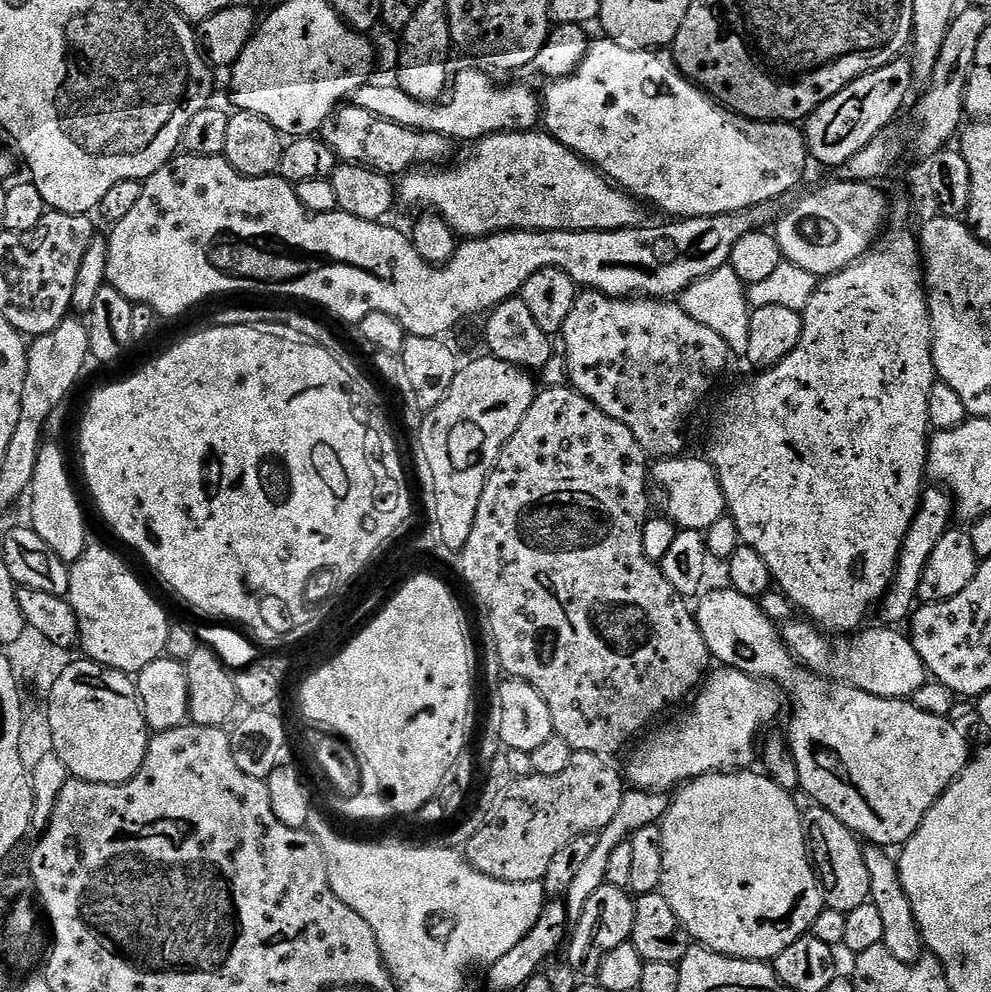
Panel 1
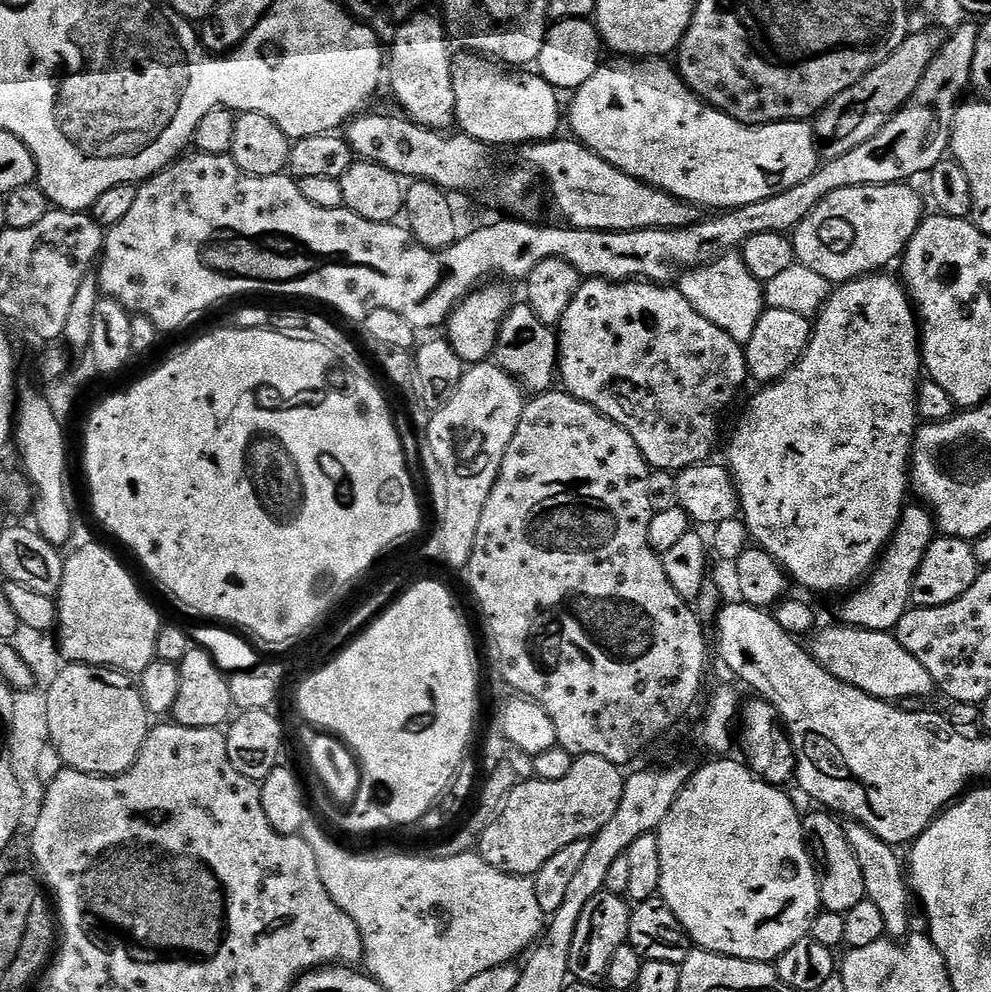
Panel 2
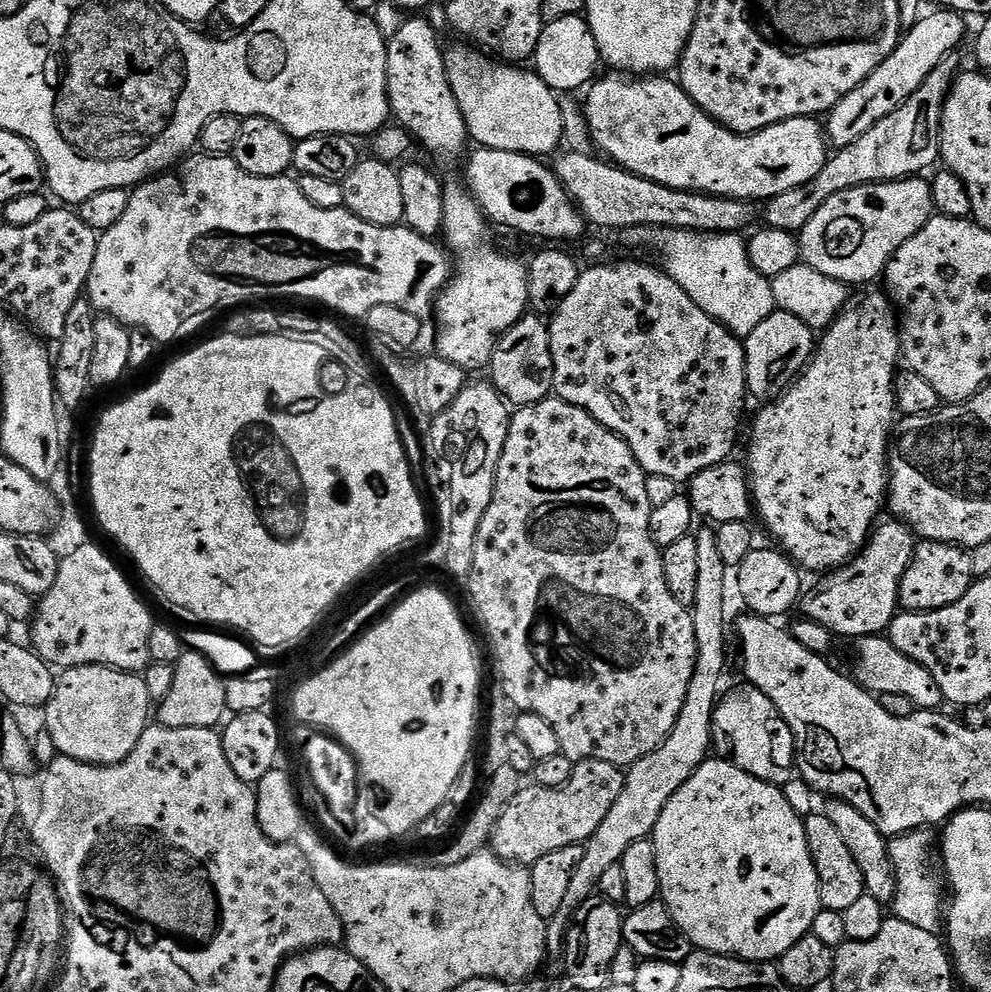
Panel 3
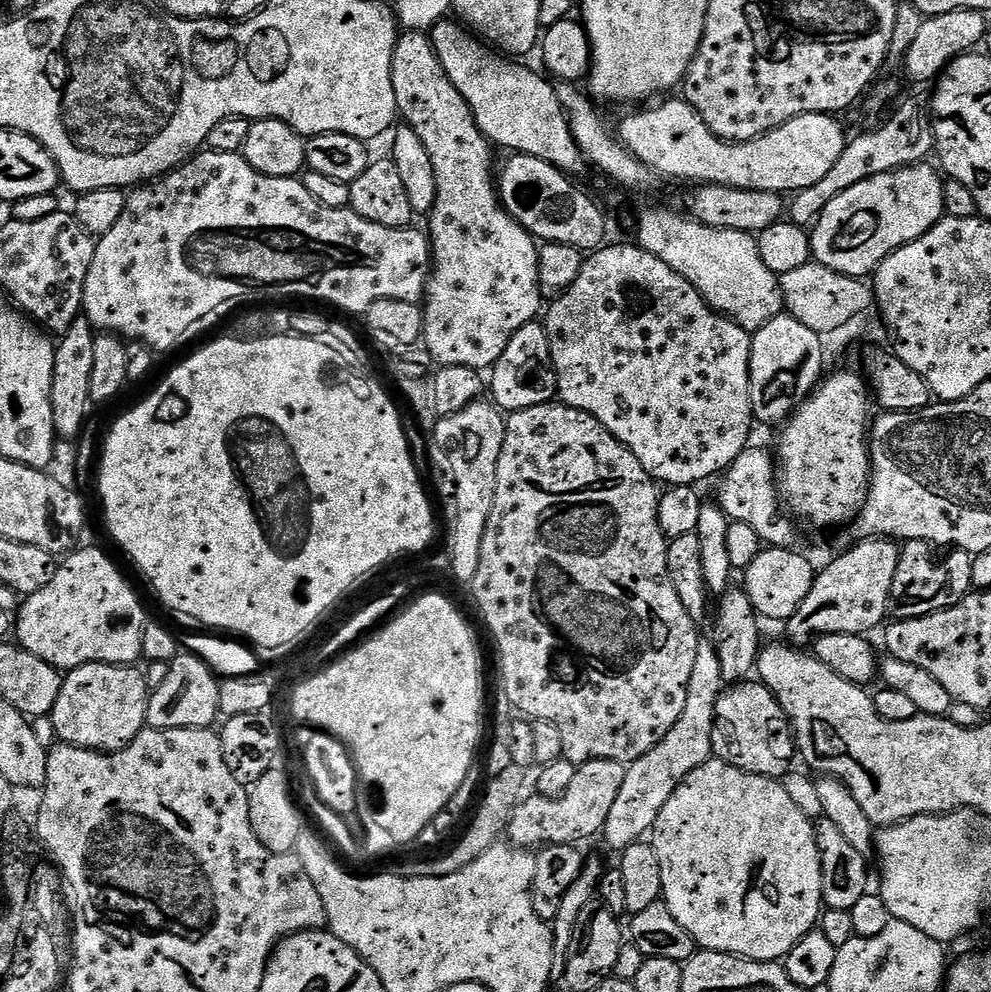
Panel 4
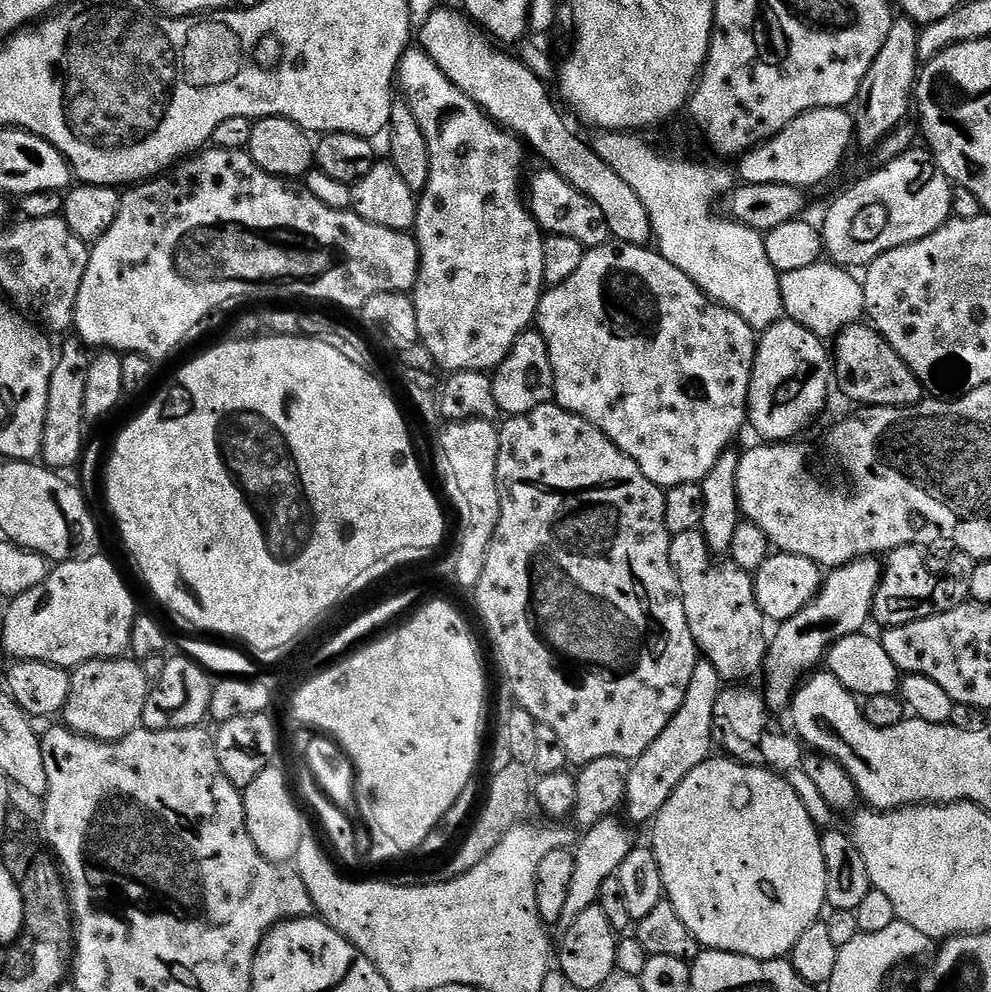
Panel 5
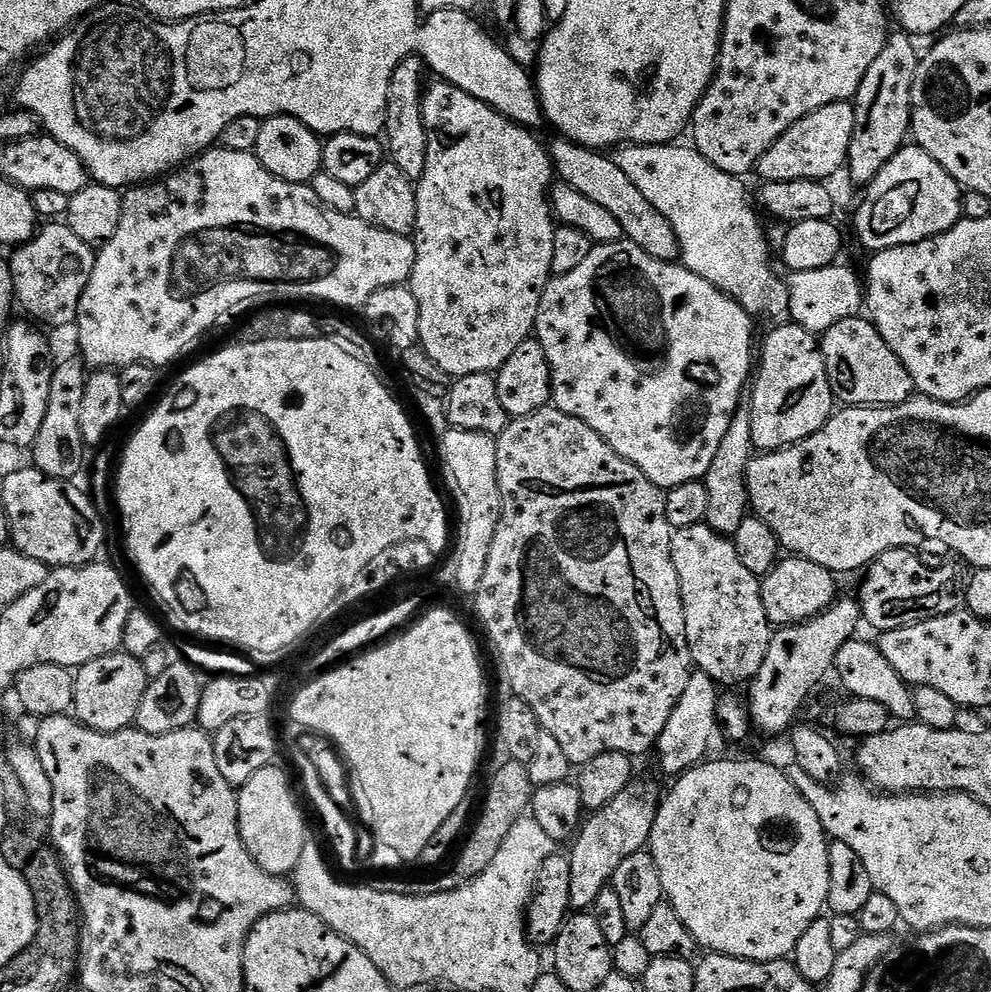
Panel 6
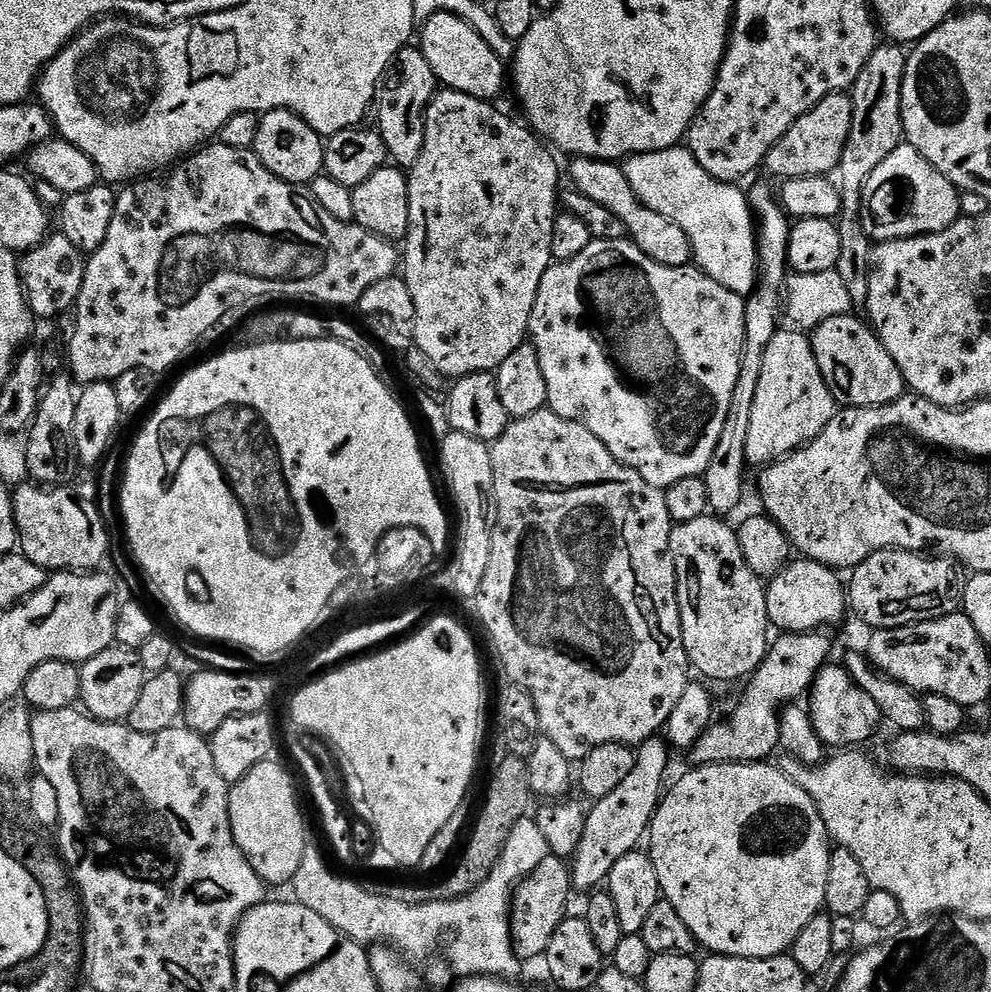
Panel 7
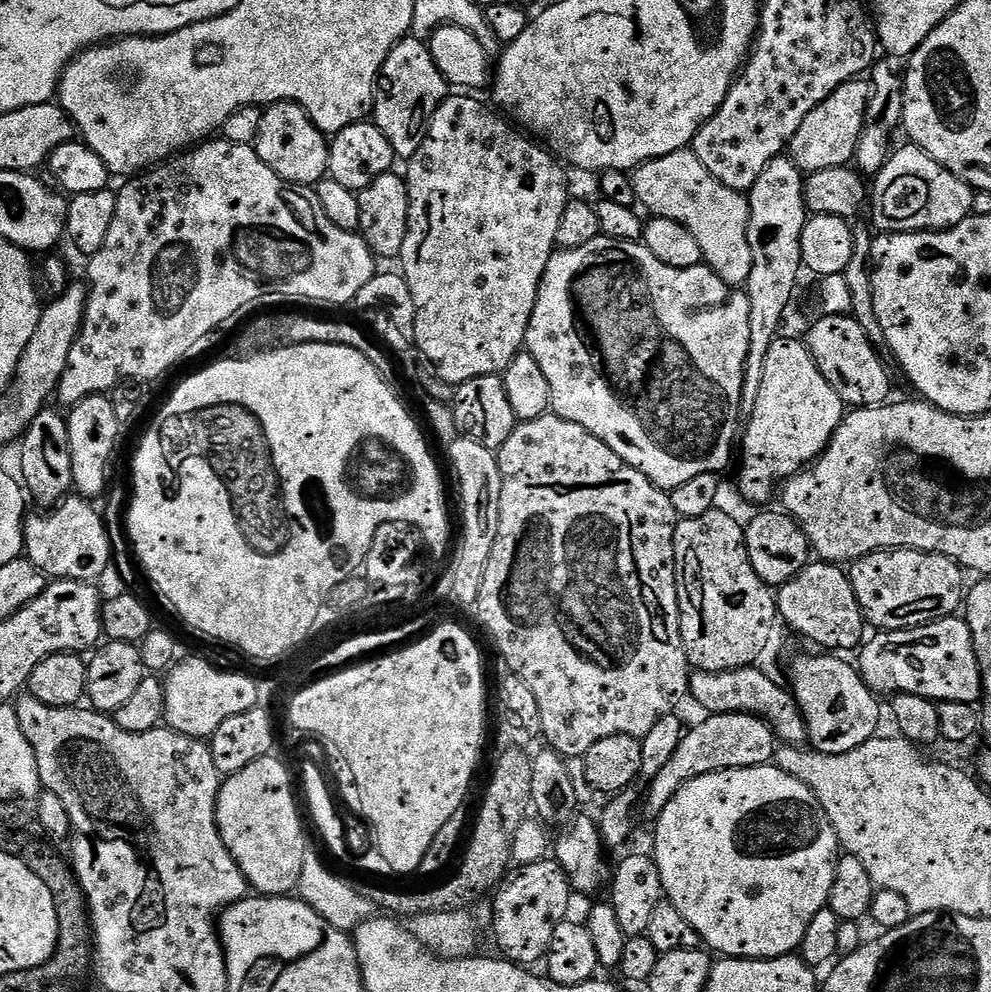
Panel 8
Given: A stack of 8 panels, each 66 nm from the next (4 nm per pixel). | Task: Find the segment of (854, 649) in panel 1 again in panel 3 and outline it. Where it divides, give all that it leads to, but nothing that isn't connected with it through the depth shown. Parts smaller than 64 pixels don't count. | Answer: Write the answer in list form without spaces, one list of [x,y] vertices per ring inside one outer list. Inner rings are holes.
[[[887,635],[862,636],[855,641],[856,644],[856,672],[854,679],[861,688],[867,692],[883,698],[886,694],[903,694],[910,698],[910,702],[916,704],[920,710],[936,710],[945,703],[942,689],[926,666],[918,666],[914,658],[906,658],[898,646],[894,646],[887,638]]]

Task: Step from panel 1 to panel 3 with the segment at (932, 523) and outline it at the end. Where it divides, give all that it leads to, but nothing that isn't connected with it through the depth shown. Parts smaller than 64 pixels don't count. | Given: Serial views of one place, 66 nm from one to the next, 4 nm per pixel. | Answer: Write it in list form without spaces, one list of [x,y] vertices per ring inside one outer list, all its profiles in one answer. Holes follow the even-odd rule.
[[[886,520],[868,537],[868,543],[855,558],[844,567],[827,573],[826,578],[821,579],[824,581],[820,589],[803,597],[803,615],[828,628],[837,637],[879,636],[887,633],[888,623],[896,616],[902,574],[906,574],[914,558],[918,537],[903,520]]]

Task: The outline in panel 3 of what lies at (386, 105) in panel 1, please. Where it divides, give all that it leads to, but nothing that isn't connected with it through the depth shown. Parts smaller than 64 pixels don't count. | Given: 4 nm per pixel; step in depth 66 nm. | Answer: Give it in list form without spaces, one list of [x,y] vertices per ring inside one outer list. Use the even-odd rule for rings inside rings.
[[[459,43],[445,51],[444,65],[448,81],[454,90],[454,98],[458,102],[468,126],[469,137],[482,148],[524,152],[528,156],[537,158],[548,158],[548,155],[551,157],[557,151],[555,148],[559,149],[564,142],[562,110],[560,109],[561,97],[535,70],[527,72],[524,66],[517,66],[512,62],[501,62],[489,55],[487,51],[481,50],[471,43]]]

